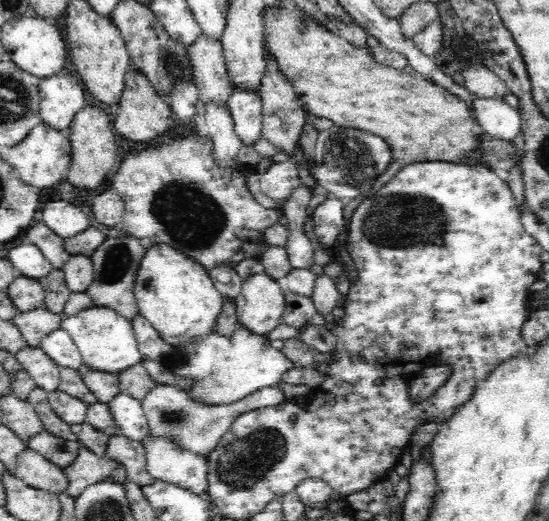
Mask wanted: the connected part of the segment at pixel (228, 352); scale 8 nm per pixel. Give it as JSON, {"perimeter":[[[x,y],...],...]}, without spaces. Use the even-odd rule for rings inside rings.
{"perimeter":[[[238,324],[237,327],[234,328],[234,331],[229,335],[220,335],[219,331],[216,331],[216,327],[213,327],[213,331],[209,331],[206,333],[206,335],[203,335],[203,337],[197,337],[197,339],[193,339],[193,341],[181,341],[181,342],[189,342],[189,345],[183,345],[187,351],[185,353],[191,353],[189,355],[189,361],[183,361],[185,365],[175,365],[175,371],[173,371],[173,377],[193,377],[195,381],[197,381],[197,385],[193,387],[193,391],[189,391],[189,398],[193,399],[195,402],[203,402],[205,405],[209,406],[220,406],[223,404],[230,404],[235,403],[236,401],[239,401],[240,399],[243,399],[244,397],[247,397],[247,395],[252,394],[253,392],[260,391],[261,389],[264,389],[265,387],[274,387],[278,386],[279,381],[282,380],[283,374],[286,371],[289,371],[289,369],[294,368],[295,363],[292,361],[289,361],[285,357],[285,354],[282,352],[282,350],[273,349],[271,345],[269,345],[269,339],[267,337],[261,337],[261,334],[257,334],[257,332],[249,331],[248,327],[243,327],[242,325]]]}

